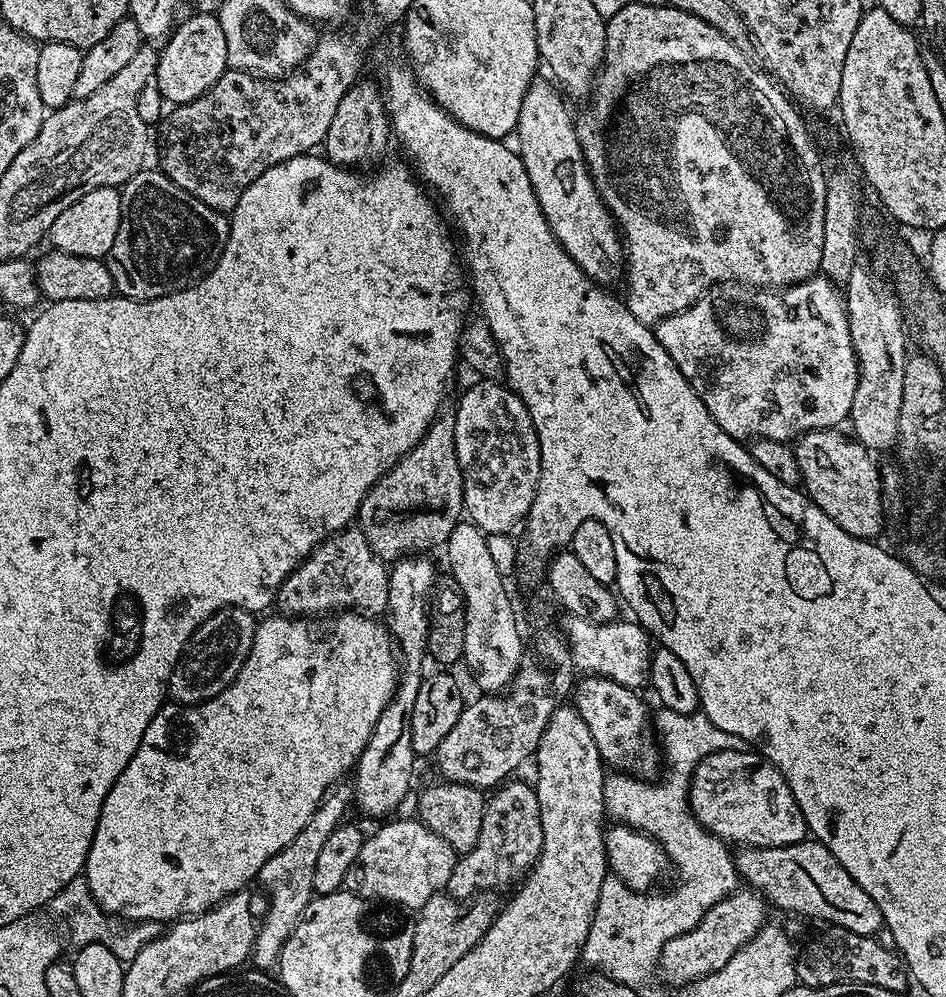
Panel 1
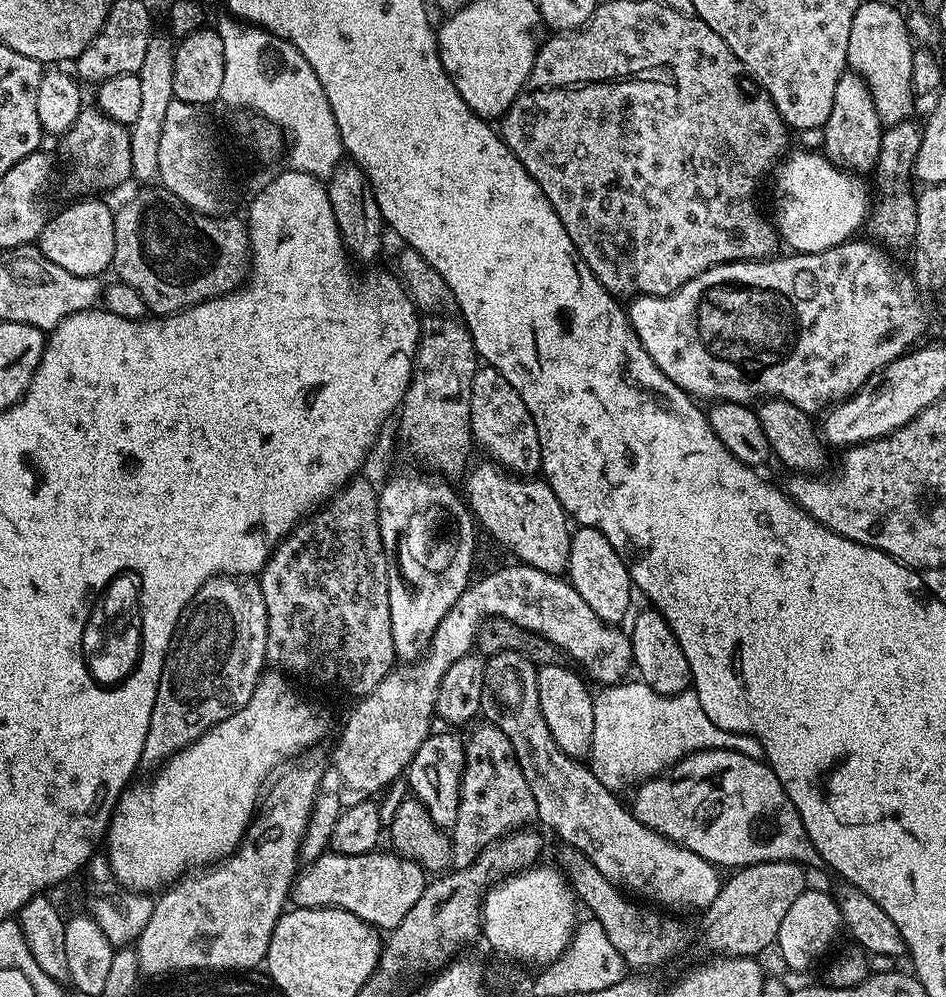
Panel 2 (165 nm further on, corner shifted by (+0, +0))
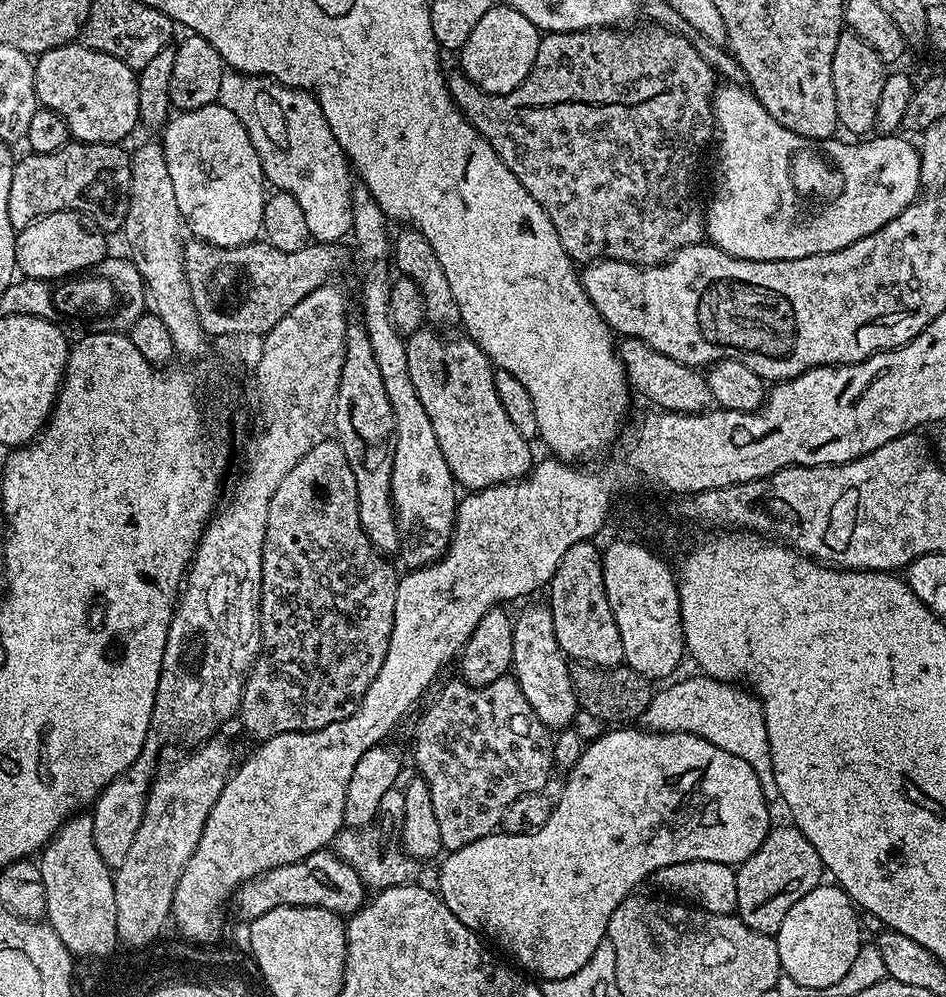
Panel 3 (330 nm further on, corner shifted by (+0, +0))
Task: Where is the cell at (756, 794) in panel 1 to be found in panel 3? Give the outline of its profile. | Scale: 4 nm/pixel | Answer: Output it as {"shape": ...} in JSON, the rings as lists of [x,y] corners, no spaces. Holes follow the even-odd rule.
{"shape":[[[616,726],[613,732],[601,731],[596,740],[589,740],[580,749],[578,762],[567,769],[568,781],[560,792],[560,797],[555,797],[550,818],[540,828],[534,828],[530,832],[506,832],[497,831],[490,836],[478,838],[478,842],[470,842],[470,846],[462,846],[457,852],[449,852],[439,861],[440,864],[440,888],[438,895],[444,905],[458,918],[458,922],[466,925],[471,932],[481,937],[493,940],[504,952],[509,952],[515,963],[525,973],[539,978],[541,981],[557,980],[558,978],[570,978],[570,974],[578,974],[586,962],[598,950],[598,946],[605,943],[608,934],[610,914],[618,908],[623,900],[633,895],[636,888],[644,879],[651,877],[658,870],[666,866],[674,866],[678,862],[722,862],[739,866],[743,864],[758,846],[768,837],[774,821],[768,813],[770,801],[764,796],[762,782],[758,782],[758,774],[750,766],[750,762],[742,762],[738,754],[730,754],[730,750],[722,750],[694,734],[685,732],[654,732],[643,727]]]}

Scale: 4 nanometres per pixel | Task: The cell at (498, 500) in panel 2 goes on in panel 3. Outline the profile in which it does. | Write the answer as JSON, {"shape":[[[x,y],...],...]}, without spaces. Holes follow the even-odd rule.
{"shape":[[[421,326],[406,340],[406,366],[410,370],[410,379],[414,381],[414,390],[418,390],[418,399],[430,417],[430,426],[434,426],[434,438],[438,438],[438,446],[442,446],[442,458],[446,458],[446,466],[450,466],[457,485],[464,490],[523,480],[534,467],[529,437],[518,434],[514,422],[510,422],[506,410],[502,410],[498,390],[494,390],[494,368],[486,353],[467,335],[459,335],[448,336]]]}

